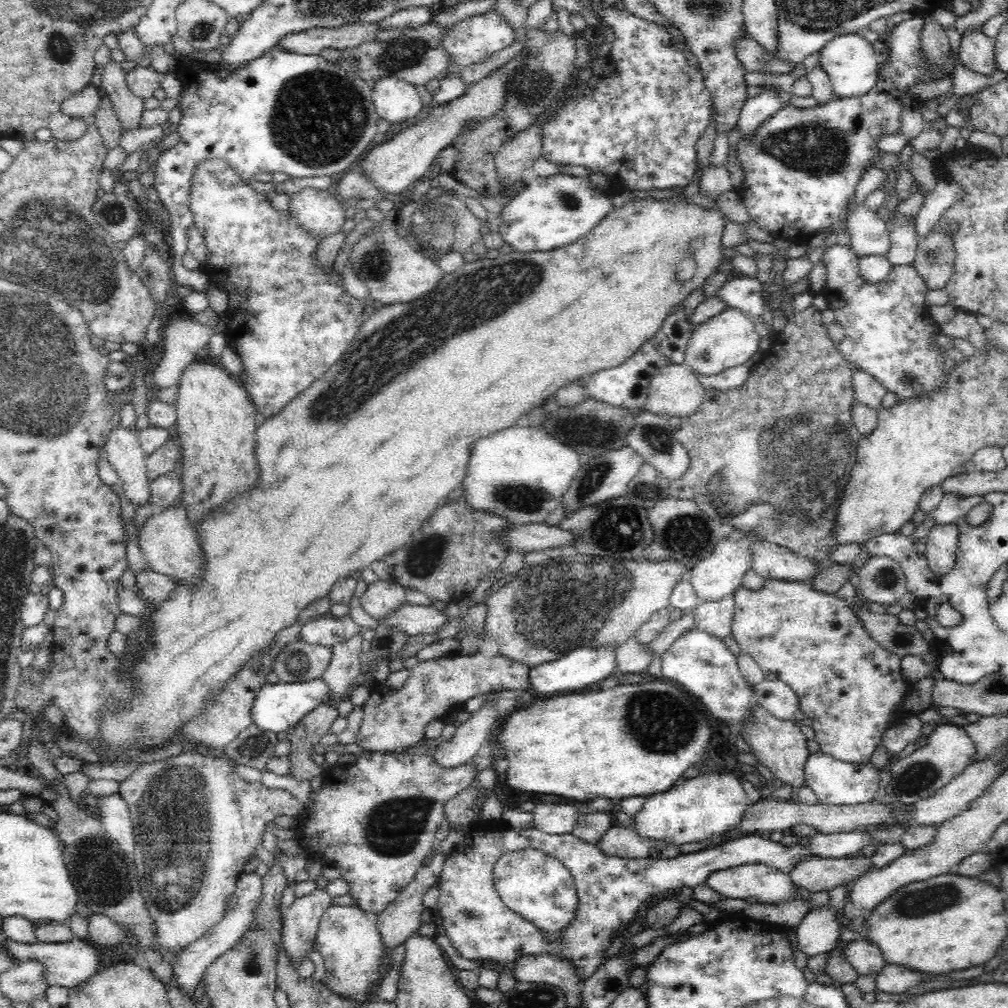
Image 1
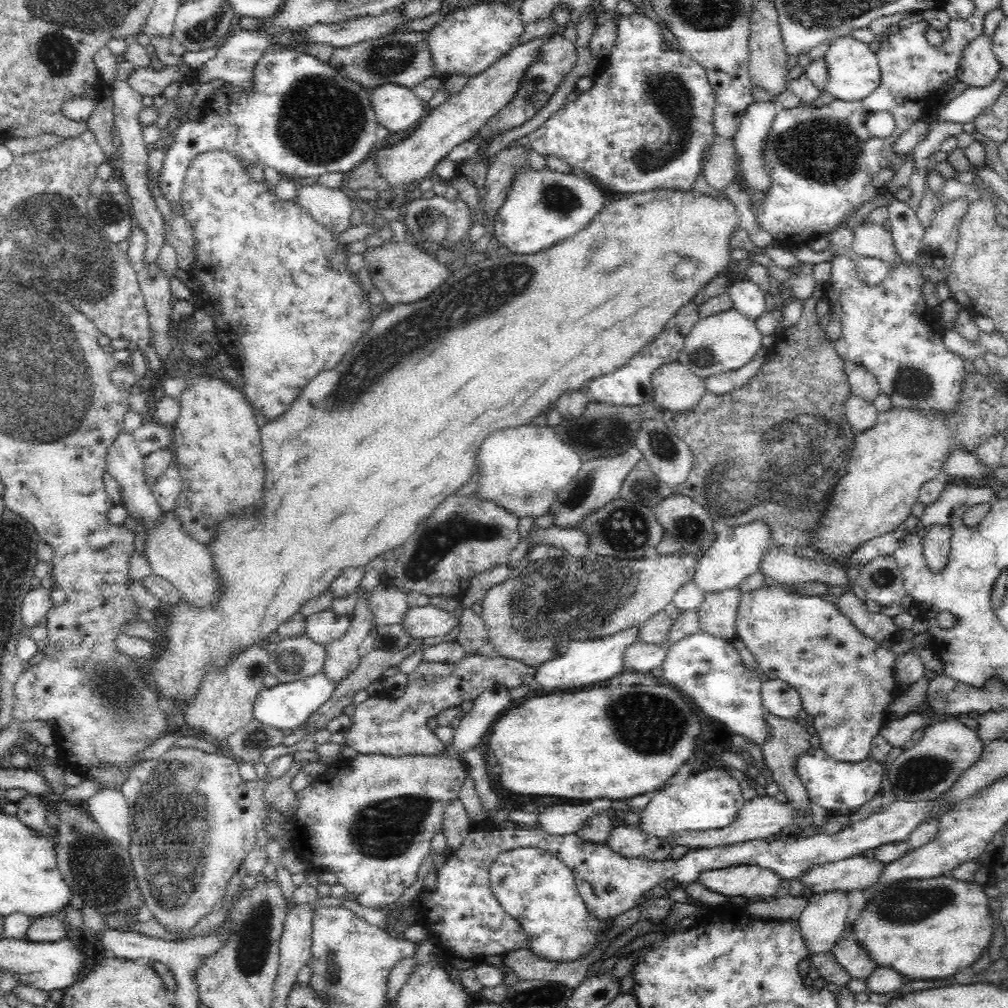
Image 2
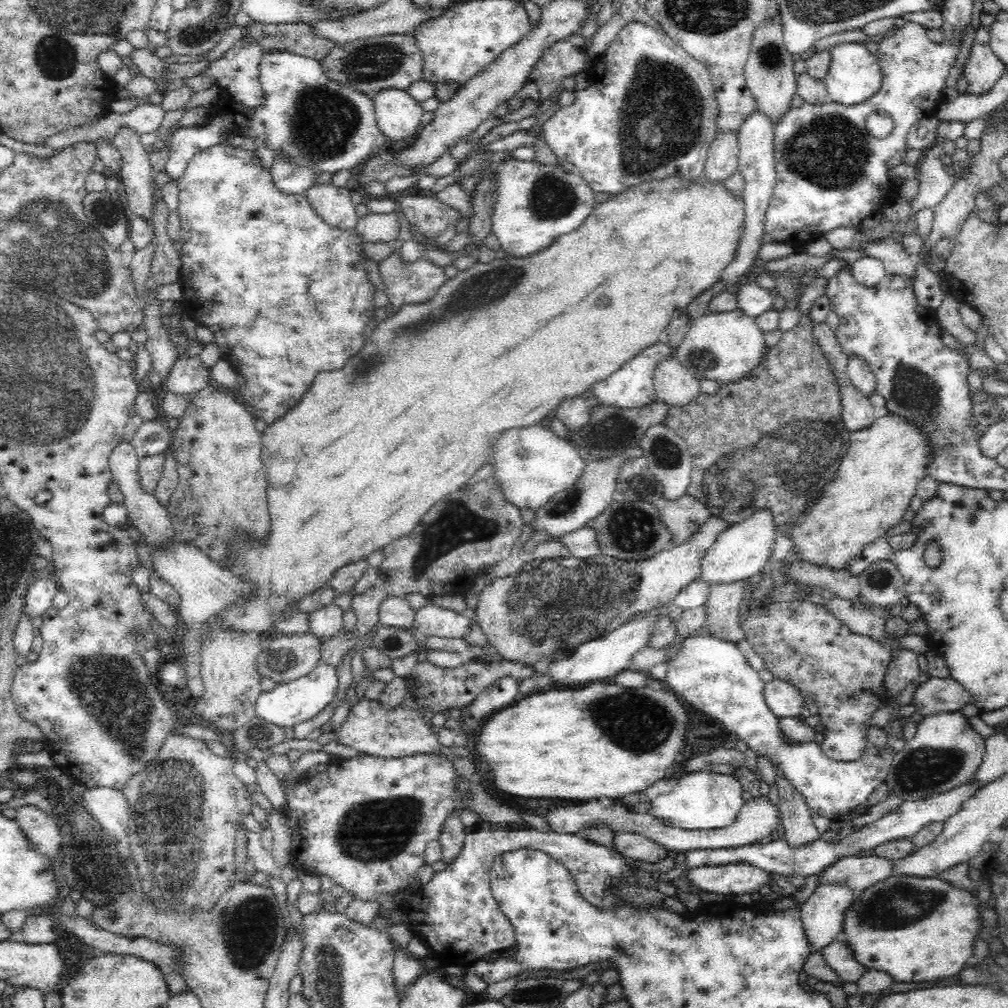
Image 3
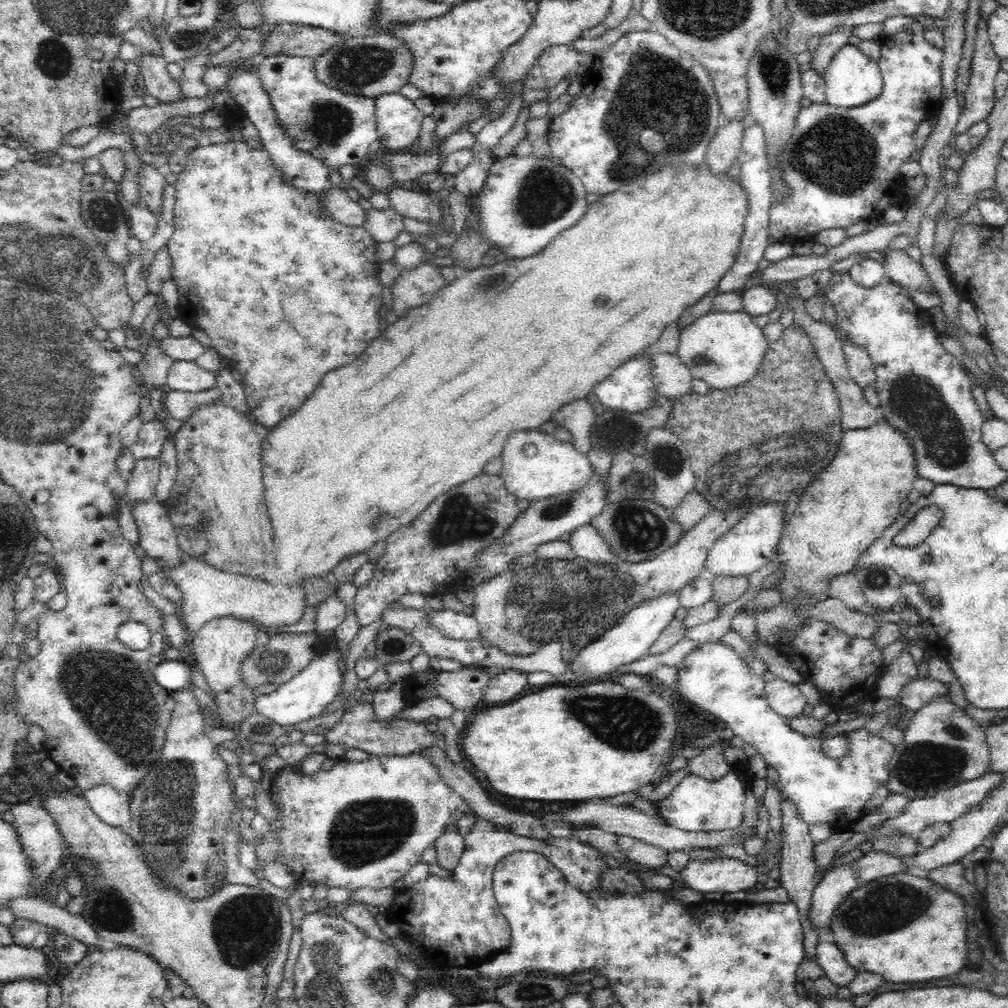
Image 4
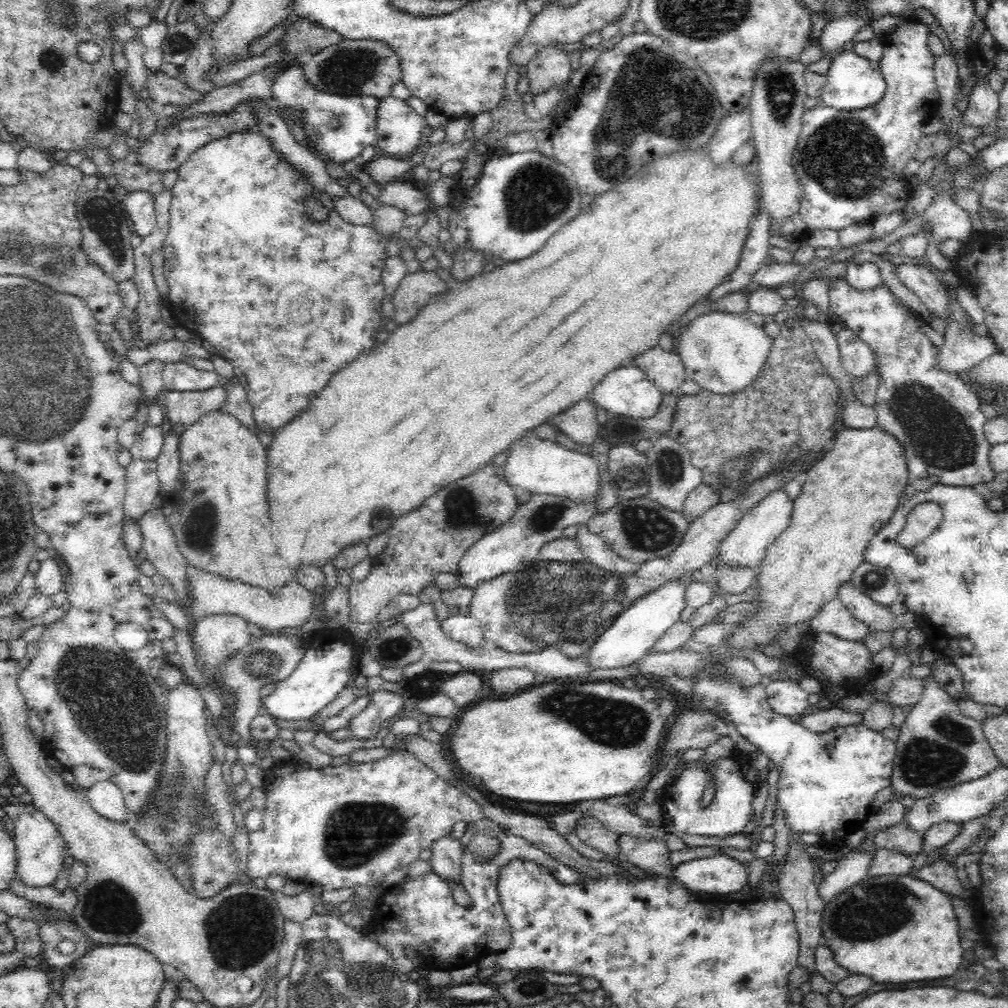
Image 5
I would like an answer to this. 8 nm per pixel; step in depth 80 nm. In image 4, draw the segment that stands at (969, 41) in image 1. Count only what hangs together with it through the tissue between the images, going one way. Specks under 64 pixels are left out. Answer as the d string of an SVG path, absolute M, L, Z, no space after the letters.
M983 18L979 19L974 40L975 45L970 64L969 84L964 92L965 107L959 114L956 127L954 128L953 135L955 136L967 133L968 129L975 124L975 122L985 119L986 116L989 115L989 112L992 110L995 103L995 78L997 77L998 72L1002 72L1000 69L1001 60L994 54L990 44L987 21Z

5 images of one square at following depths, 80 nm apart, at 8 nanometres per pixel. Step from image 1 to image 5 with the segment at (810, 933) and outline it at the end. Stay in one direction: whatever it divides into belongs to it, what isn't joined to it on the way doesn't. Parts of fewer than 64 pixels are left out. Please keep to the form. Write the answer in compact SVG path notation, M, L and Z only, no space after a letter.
M852 851L838 861L835 870L826 874L817 886L824 908L835 896L838 896L838 893L852 888L869 876L870 860L872 860L872 851Z

